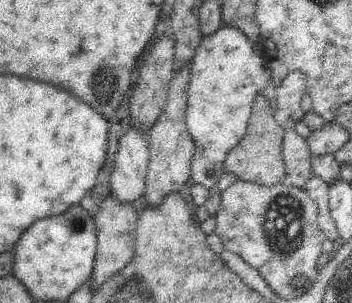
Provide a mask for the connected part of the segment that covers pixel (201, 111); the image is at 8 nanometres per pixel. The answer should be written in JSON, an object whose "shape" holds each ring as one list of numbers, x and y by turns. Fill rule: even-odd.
{"shape":[[223,25,211,35,203,37,195,57,190,65,190,80,188,85,188,104,186,109,187,131,193,138,196,150,190,165,191,179,207,189,217,186,222,165,227,154,237,147,246,136,249,118,255,96,270,83,270,71,264,64,263,55,255,53,247,36,237,28]]}

